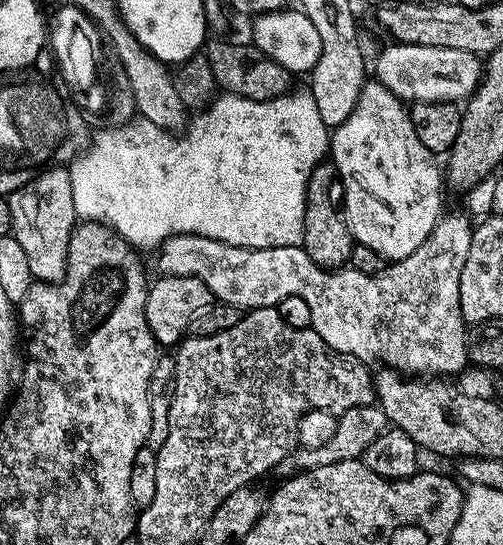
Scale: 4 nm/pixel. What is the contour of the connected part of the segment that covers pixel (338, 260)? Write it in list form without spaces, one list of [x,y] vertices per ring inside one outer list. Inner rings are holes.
[[[325,159],[314,167],[306,187],[306,207],[304,208],[304,244],[303,248],[314,263],[324,269],[339,269],[349,264],[352,233],[348,230],[348,221],[344,217],[344,185],[340,182],[340,173],[331,160]]]

